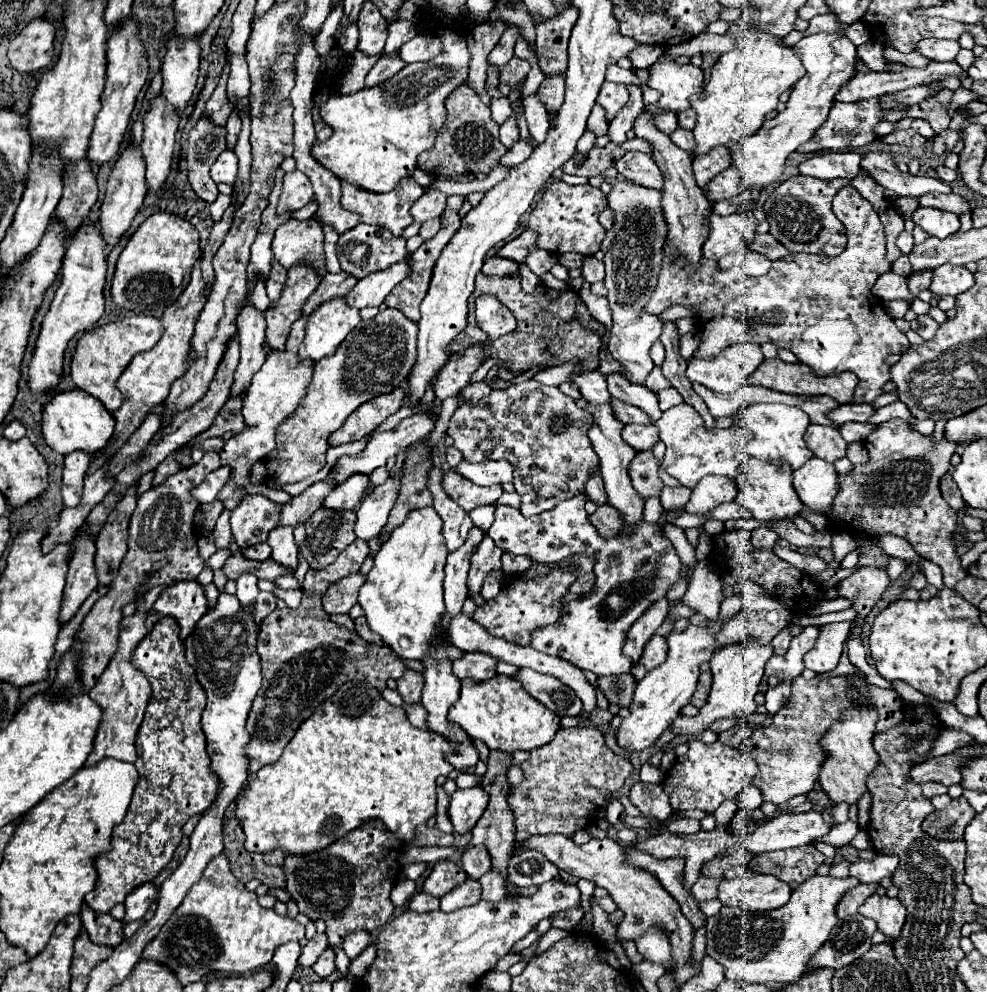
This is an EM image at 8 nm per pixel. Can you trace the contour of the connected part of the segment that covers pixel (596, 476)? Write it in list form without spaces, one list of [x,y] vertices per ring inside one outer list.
[[[598,470],[592,472],[588,484],[584,484],[584,492],[586,492],[588,500],[594,500],[594,502],[598,502],[598,504],[608,502],[606,490],[604,490],[604,482],[602,482],[602,474],[600,474]]]

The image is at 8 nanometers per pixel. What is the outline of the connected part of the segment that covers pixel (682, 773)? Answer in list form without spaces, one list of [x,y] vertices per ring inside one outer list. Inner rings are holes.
[[[720,740],[714,744],[690,742],[688,746],[688,754],[676,760],[676,764],[670,772],[666,772],[666,778],[662,782],[674,810],[698,808],[704,812],[714,812],[724,800],[736,798],[742,792],[742,788],[748,786],[758,774],[758,764],[750,756],[746,756],[734,746],[722,744]]]

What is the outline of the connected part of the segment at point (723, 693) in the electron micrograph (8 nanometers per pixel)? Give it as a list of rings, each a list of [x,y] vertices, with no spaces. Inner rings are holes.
[[[752,640],[750,644],[734,642],[734,644],[726,644],[726,646],[718,648],[710,660],[714,684],[712,684],[712,690],[708,696],[708,704],[704,708],[700,708],[698,716],[694,716],[694,718],[684,718],[684,716],[676,718],[672,722],[674,734],[700,734],[716,718],[726,718],[726,716],[734,718],[736,714],[742,714],[742,718],[748,718],[750,714],[754,714],[754,710],[756,710],[754,696],[756,696],[760,680],[764,676],[764,666],[772,656],[774,656],[772,644],[760,644],[758,640]]]

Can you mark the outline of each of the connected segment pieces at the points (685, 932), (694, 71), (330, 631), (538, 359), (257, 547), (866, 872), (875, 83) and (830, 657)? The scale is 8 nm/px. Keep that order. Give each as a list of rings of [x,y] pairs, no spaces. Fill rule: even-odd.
[[[536,834],[522,842],[522,850],[536,850],[544,854],[570,878],[586,878],[596,886],[606,888],[614,902],[622,902],[622,912],[626,916],[618,926],[618,940],[634,940],[636,936],[642,936],[644,932],[648,932],[648,928],[654,926],[660,928],[670,940],[674,970],[692,964],[692,938],[694,938],[692,924],[688,924],[676,900],[658,884],[656,878],[652,878],[652,874],[624,864],[624,854],[618,842],[614,842],[612,838],[604,838],[604,840],[590,840],[578,846],[572,842],[572,838],[562,834],[546,834],[546,836]]]
[[[672,60],[656,62],[650,68],[650,88],[656,88],[662,98],[658,100],[658,106],[664,112],[682,112],[684,108],[690,108],[690,96],[704,94],[704,74],[700,68],[686,64],[678,66]]]
[[[354,540],[336,562],[322,570],[308,570],[302,584],[302,604],[298,608],[276,608],[264,618],[258,636],[258,654],[262,656],[262,688],[256,694],[252,712],[248,714],[248,772],[254,774],[262,766],[274,764],[282,750],[292,740],[296,728],[312,712],[328,700],[344,682],[360,680],[372,684],[378,692],[384,692],[388,678],[400,678],[406,666],[388,648],[362,640],[346,626],[338,626],[330,620],[330,614],[322,608],[322,594],[328,584],[358,572],[368,556],[368,544]]]
[[[520,275],[490,278],[490,276],[476,276],[476,288],[472,292],[472,300],[476,300],[482,294],[496,294],[518,320],[518,328],[512,332],[512,336],[502,336],[494,344],[488,346],[486,358],[502,358],[510,360],[510,368],[514,372],[524,372],[532,366],[552,366],[560,362],[580,360],[580,366],[590,370],[598,368],[598,350],[602,346],[598,334],[588,332],[580,326],[576,320],[576,300],[578,294],[574,290],[552,290],[544,284],[536,288],[532,296],[522,292],[520,286]],[[516,289],[516,295],[515,295]]]
[[[266,542],[254,544],[254,548],[244,548],[242,556],[250,558],[250,560],[266,560],[266,558],[270,558],[270,548]]]
[[[876,854],[874,860],[858,860],[850,866],[850,876],[858,878],[864,884],[880,882],[886,876],[892,876],[898,868],[898,858],[896,856],[880,856]]]
[[[858,58],[860,68],[864,72],[858,72],[838,94],[836,100],[840,102],[856,102],[856,100],[866,100],[874,96],[882,96],[888,92],[900,92],[912,86],[920,84],[932,84],[936,80],[944,78],[962,78],[966,72],[958,62],[930,62],[928,68],[906,68],[902,72],[874,72],[870,70],[860,58]]]
[[[836,622],[836,624],[822,626],[816,646],[804,656],[806,668],[814,670],[816,674],[834,670],[844,650],[844,642],[848,634],[850,634],[850,622]]]

